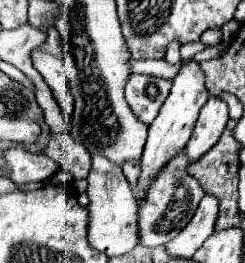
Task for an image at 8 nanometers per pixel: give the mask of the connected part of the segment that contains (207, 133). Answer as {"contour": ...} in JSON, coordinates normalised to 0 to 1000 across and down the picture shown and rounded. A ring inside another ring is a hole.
{"contour":[[[853,373],[845,395],[820,411],[796,494],[759,551],[763,589],[784,612],[812,608],[886,548],[902,502],[927,479],[927,456],[935,456],[927,395],[894,373]]]}

